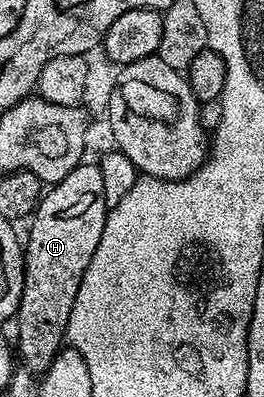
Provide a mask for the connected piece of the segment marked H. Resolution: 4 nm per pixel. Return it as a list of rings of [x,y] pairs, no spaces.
[[[79,163],[59,183],[53,184],[38,200],[30,223],[30,236],[24,239],[24,262],[26,276],[22,286],[22,299],[18,302],[16,324],[18,323],[18,343],[16,339],[16,355],[35,377],[41,376],[58,356],[64,346],[68,317],[72,317],[72,309],[76,301],[76,293],[80,289],[80,281],[88,269],[88,261],[92,261],[92,253],[96,253],[96,245],[100,245],[100,233],[104,233],[104,221],[107,213],[104,197],[104,177],[100,177],[98,164]]]

